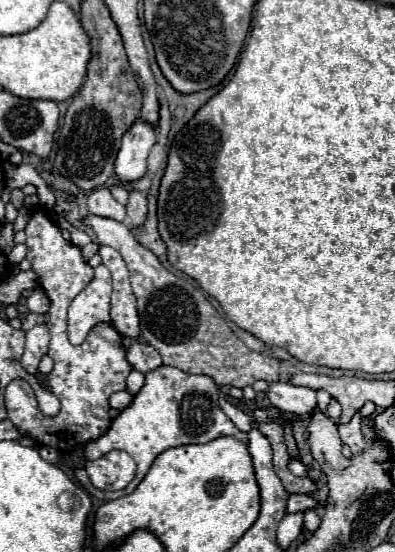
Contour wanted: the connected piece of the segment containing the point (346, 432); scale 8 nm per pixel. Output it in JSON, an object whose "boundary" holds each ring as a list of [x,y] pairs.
{"boundary":[[[357,412],[357,416],[353,416],[353,420],[349,424],[337,424],[337,430],[339,430],[341,442],[347,444],[353,454],[365,450],[365,440],[361,436],[361,416],[359,416],[359,412]]]}

